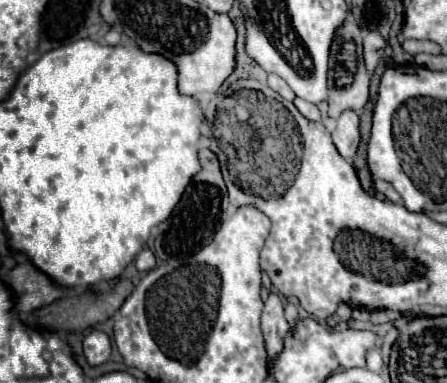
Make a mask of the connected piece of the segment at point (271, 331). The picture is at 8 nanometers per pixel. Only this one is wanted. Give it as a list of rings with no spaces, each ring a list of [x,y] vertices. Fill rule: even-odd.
[[[270,294],[262,312],[262,334],[270,354],[278,354],[282,348],[282,338],[288,332],[290,324],[284,318],[284,306],[280,294]]]

